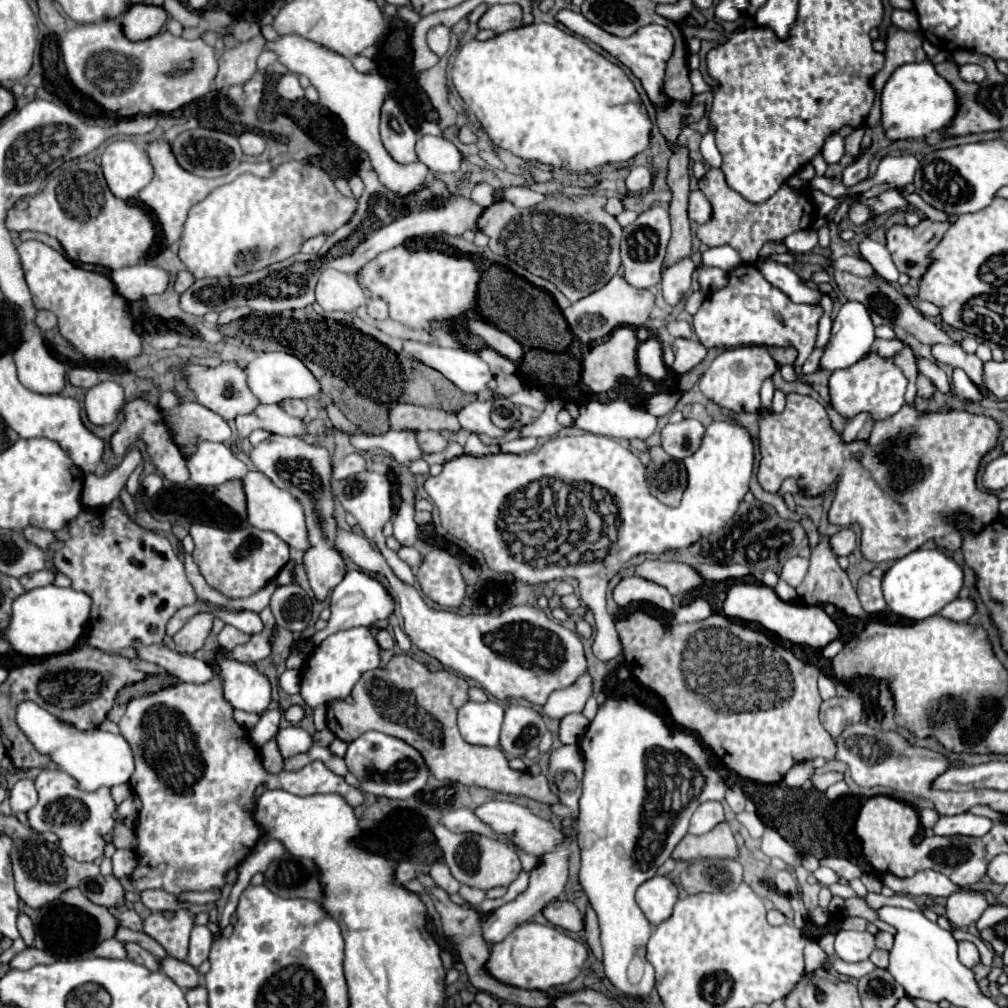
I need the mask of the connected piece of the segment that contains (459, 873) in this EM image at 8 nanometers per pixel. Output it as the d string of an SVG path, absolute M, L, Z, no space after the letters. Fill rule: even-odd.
M444 825L434 827L434 837L444 853L444 861L452 871L454 879L458 879L468 887L476 887L484 891L492 887L508 887L522 871L518 853L510 845L498 839L490 839L478 833L452 833Z

